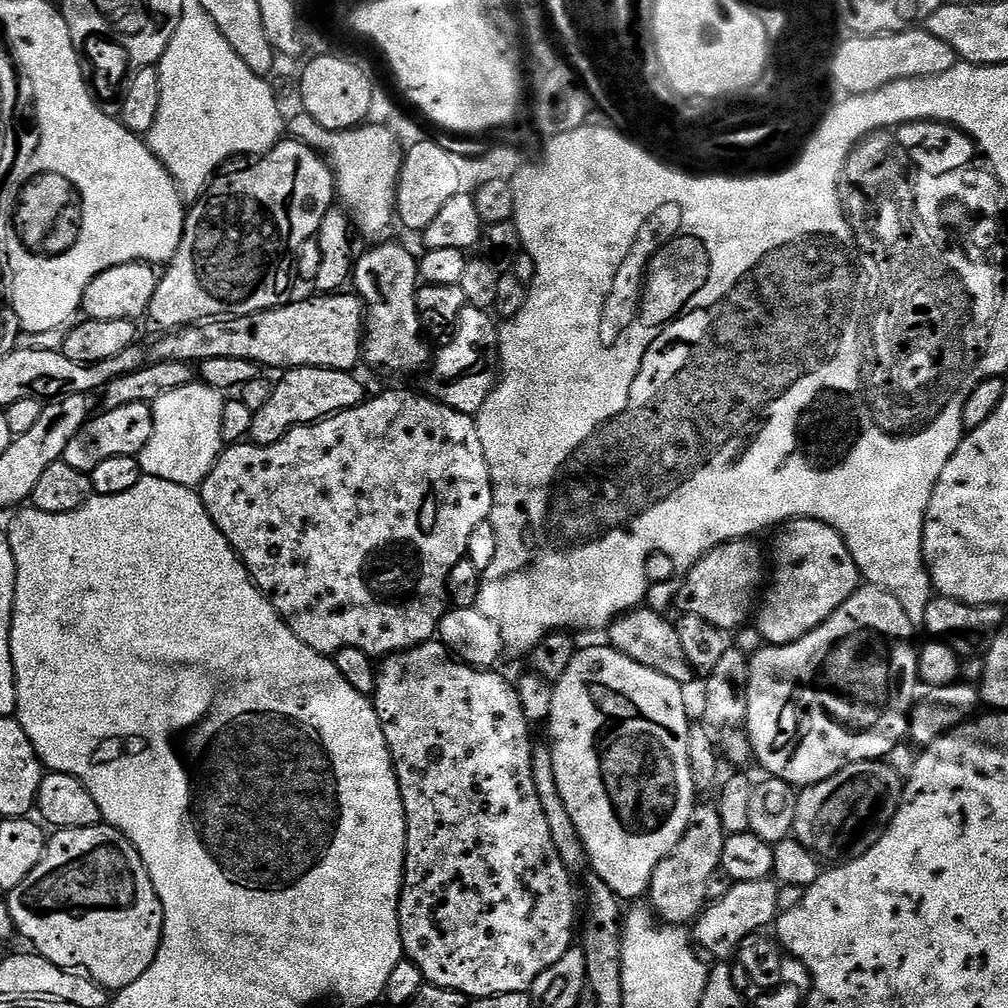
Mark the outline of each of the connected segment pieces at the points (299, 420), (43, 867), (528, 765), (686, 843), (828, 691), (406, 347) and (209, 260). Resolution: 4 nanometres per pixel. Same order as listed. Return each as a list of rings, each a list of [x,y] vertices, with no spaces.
[[[290,368],[279,381],[273,383],[270,399],[262,410],[252,413],[250,440],[253,444],[273,444],[281,440],[292,428],[316,424],[335,412],[344,412],[364,403],[364,384],[352,372],[329,368]]]
[[[103,822],[89,828],[61,828],[53,831],[48,841],[48,847],[44,850],[42,862],[38,862],[38,866],[34,866],[34,870],[30,870],[30,874],[26,874],[26,878],[22,878],[22,883],[14,886],[14,890],[7,893],[7,897],[10,918],[14,918],[17,933],[21,937],[24,935],[33,944],[31,947],[39,955],[54,962],[54,966],[79,970],[81,973],[91,976],[97,984],[101,984],[106,989],[119,990],[138,982],[138,978],[142,978],[142,974],[146,974],[146,970],[150,970],[150,962],[154,962],[160,949],[160,939],[164,929],[164,911],[160,905],[158,894],[150,882],[150,874],[135,846],[117,828],[110,828]]]
[[[429,642],[420,644],[416,648],[408,648],[405,652],[394,652],[390,656],[383,657],[379,661],[378,671],[376,673],[376,691],[374,693],[374,703],[376,713],[380,719],[382,726],[382,734],[388,743],[388,749],[392,752],[392,764],[396,768],[396,777],[398,778],[398,786],[402,794],[402,802],[404,803],[404,813],[406,814],[406,850],[404,851],[404,885],[400,888],[400,905],[398,906],[398,914],[400,915],[400,937],[402,938],[402,946],[404,947],[404,955],[407,959],[414,962],[414,966],[418,966],[418,970],[422,970],[425,981],[430,984],[437,984],[443,988],[450,990],[458,990],[464,996],[469,998],[479,998],[481,996],[493,996],[494,994],[506,994],[507,992],[528,992],[532,987],[532,983],[539,978],[540,975],[550,966],[554,966],[554,962],[558,962],[558,958],[562,958],[562,954],[566,954],[568,949],[573,947],[574,932],[572,936],[572,927],[578,924],[578,900],[576,904],[576,896],[572,893],[572,880],[570,877],[570,869],[564,865],[562,858],[558,854],[558,850],[554,846],[554,838],[550,838],[550,826],[546,822],[546,814],[542,814],[542,802],[538,802],[538,790],[534,790],[534,778],[532,777],[532,750],[534,740],[528,737],[530,725],[526,714],[522,710],[522,702],[518,702],[518,694],[516,693],[516,685],[510,679],[499,676],[499,671],[485,670],[482,668],[474,668],[470,664],[463,663],[456,659],[449,652],[447,646],[443,642]]]
[[[697,803],[696,809],[690,814],[686,834],[682,834],[678,846],[674,846],[671,854],[662,862],[658,862],[646,893],[647,899],[652,899],[651,911],[663,923],[688,926],[704,911],[709,903],[706,898],[706,885],[710,874],[721,868],[725,835],[722,818],[718,818],[715,803]]]
[[[861,586],[853,592],[830,618],[826,618],[812,632],[807,632],[801,640],[796,640],[793,644],[774,644],[759,648],[757,652],[751,653],[748,665],[750,666],[750,682],[748,683],[748,718],[746,721],[746,735],[749,744],[752,746],[752,755],[755,763],[760,763],[765,768],[769,777],[777,780],[785,780],[787,784],[803,790],[809,788],[811,784],[822,782],[838,770],[842,770],[848,764],[862,762],[863,760],[883,761],[910,732],[910,717],[917,699],[916,688],[918,689],[918,677],[916,674],[916,658],[918,655],[917,645],[912,645],[912,632],[914,626],[902,610],[902,602],[894,598],[884,588],[875,586]]]
[[[376,242],[369,252],[355,257],[350,284],[366,309],[366,327],[362,341],[362,360],[366,365],[388,376],[404,376],[416,372],[430,360],[428,348],[420,337],[422,317],[416,305],[416,289],[420,280],[417,257],[400,244]]]
[[[295,138],[281,139],[279,144],[275,144],[270,151],[265,152],[249,168],[244,168],[241,172],[232,172],[229,176],[220,174],[209,183],[204,189],[204,195],[195,201],[187,209],[184,217],[184,233],[182,242],[174,254],[174,258],[169,260],[163,269],[162,275],[156,281],[154,298],[150,302],[146,313],[147,319],[152,319],[160,327],[160,330],[175,330],[177,328],[187,328],[190,324],[198,324],[205,320],[215,320],[217,318],[227,318],[229,316],[249,316],[255,312],[265,312],[271,308],[281,308],[289,299],[288,287],[294,281],[294,265],[301,246],[315,237],[317,230],[322,224],[322,218],[326,216],[329,208],[333,207],[336,196],[336,182],[332,175],[331,168],[328,167],[327,160],[315,152],[309,144],[303,144]]]

